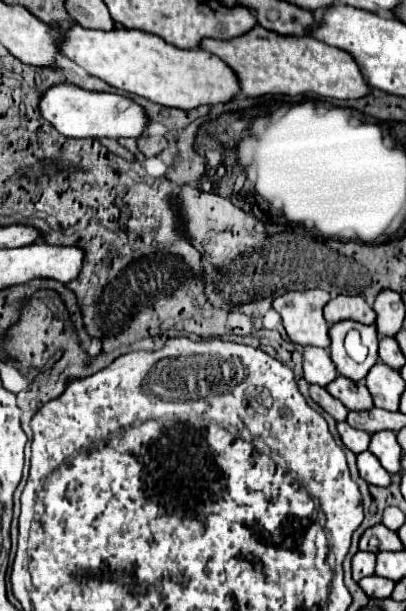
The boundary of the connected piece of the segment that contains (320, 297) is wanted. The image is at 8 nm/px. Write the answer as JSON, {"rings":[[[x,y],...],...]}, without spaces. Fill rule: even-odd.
{"rings":[[[321,288],[287,292],[273,300],[273,308],[281,314],[287,336],[301,346],[327,348],[327,322],[323,318],[323,306],[329,300],[329,292]]]}

